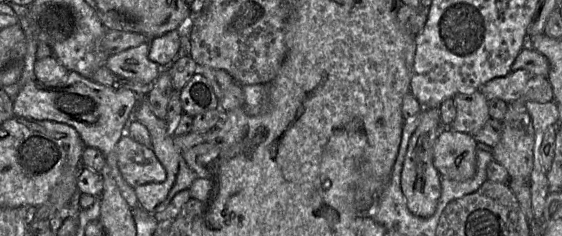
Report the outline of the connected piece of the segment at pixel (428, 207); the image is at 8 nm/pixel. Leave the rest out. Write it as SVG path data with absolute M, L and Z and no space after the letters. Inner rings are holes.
M423 108L419 115L419 125L411 136L401 174L401 188L408 209L421 218L431 217L437 208L441 195L441 176L433 164L433 149L442 130L438 108Z

